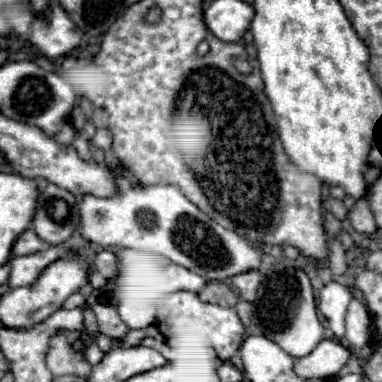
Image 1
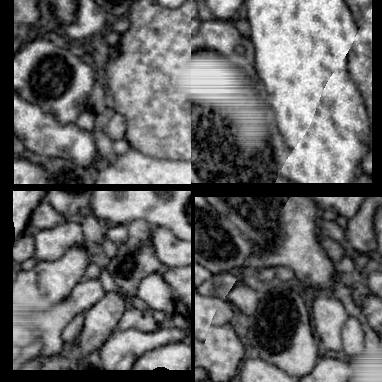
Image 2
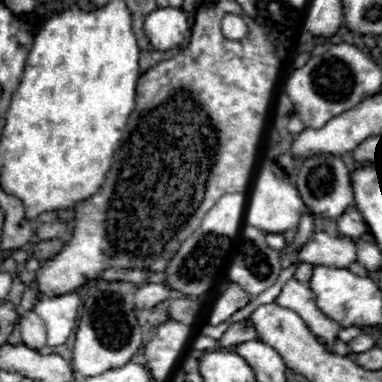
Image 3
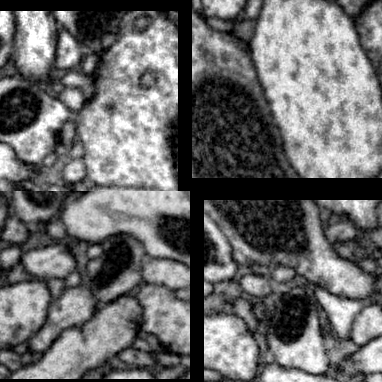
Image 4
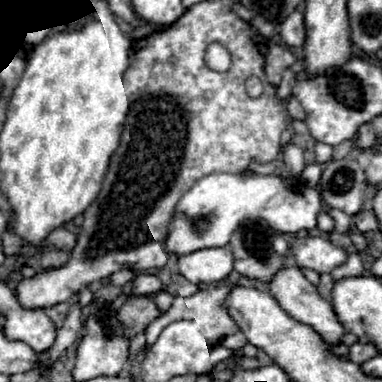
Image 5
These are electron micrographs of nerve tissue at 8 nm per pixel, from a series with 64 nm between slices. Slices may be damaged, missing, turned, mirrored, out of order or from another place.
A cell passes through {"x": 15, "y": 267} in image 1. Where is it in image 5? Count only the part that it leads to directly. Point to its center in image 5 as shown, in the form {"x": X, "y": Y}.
{"x": 316, "y": 253}

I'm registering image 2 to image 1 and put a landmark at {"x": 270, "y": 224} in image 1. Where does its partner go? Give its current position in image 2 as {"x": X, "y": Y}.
{"x": 267, "y": 241}

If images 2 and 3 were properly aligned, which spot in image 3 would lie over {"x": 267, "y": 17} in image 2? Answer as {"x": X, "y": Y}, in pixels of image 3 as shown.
{"x": 117, "y": 52}

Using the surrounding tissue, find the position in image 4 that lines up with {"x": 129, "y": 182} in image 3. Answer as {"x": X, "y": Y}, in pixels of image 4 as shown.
{"x": 266, "y": 153}

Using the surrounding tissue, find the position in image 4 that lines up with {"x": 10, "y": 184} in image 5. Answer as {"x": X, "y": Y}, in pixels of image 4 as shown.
{"x": 377, "y": 160}

